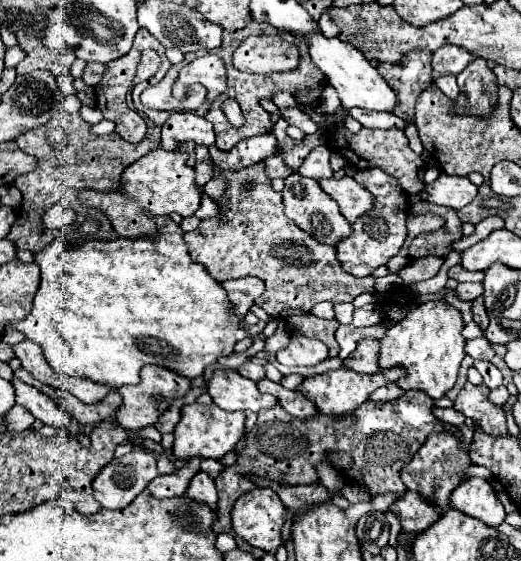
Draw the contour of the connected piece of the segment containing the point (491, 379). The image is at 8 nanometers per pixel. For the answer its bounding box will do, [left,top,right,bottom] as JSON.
[474,362,502,390]

